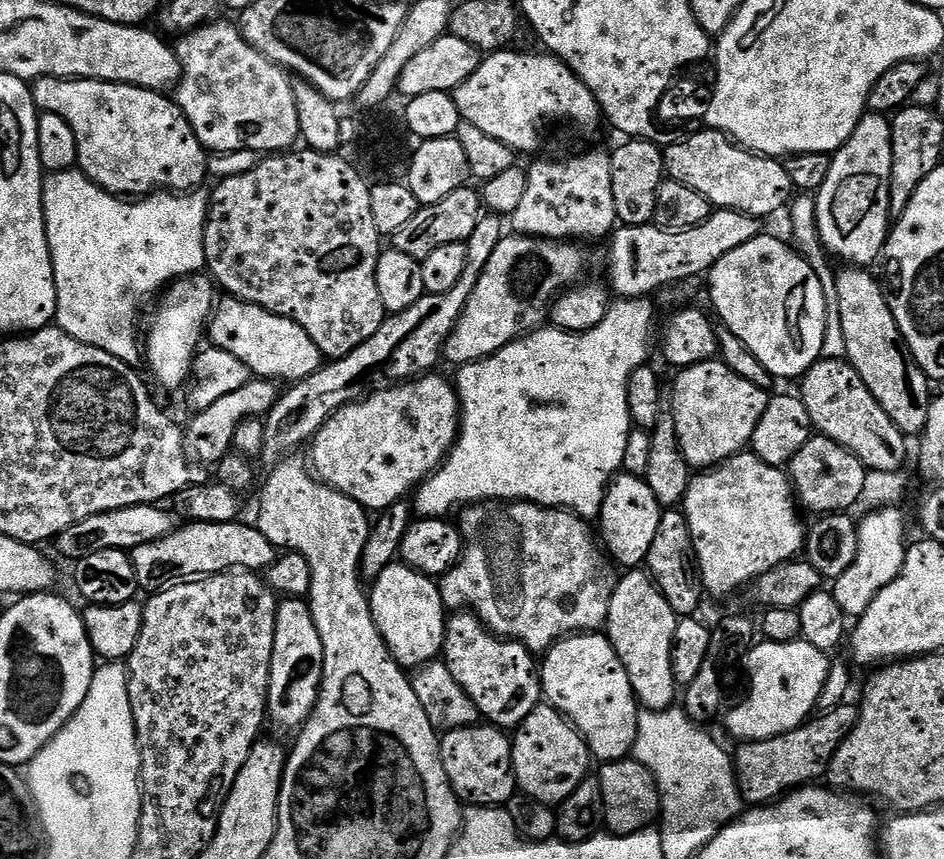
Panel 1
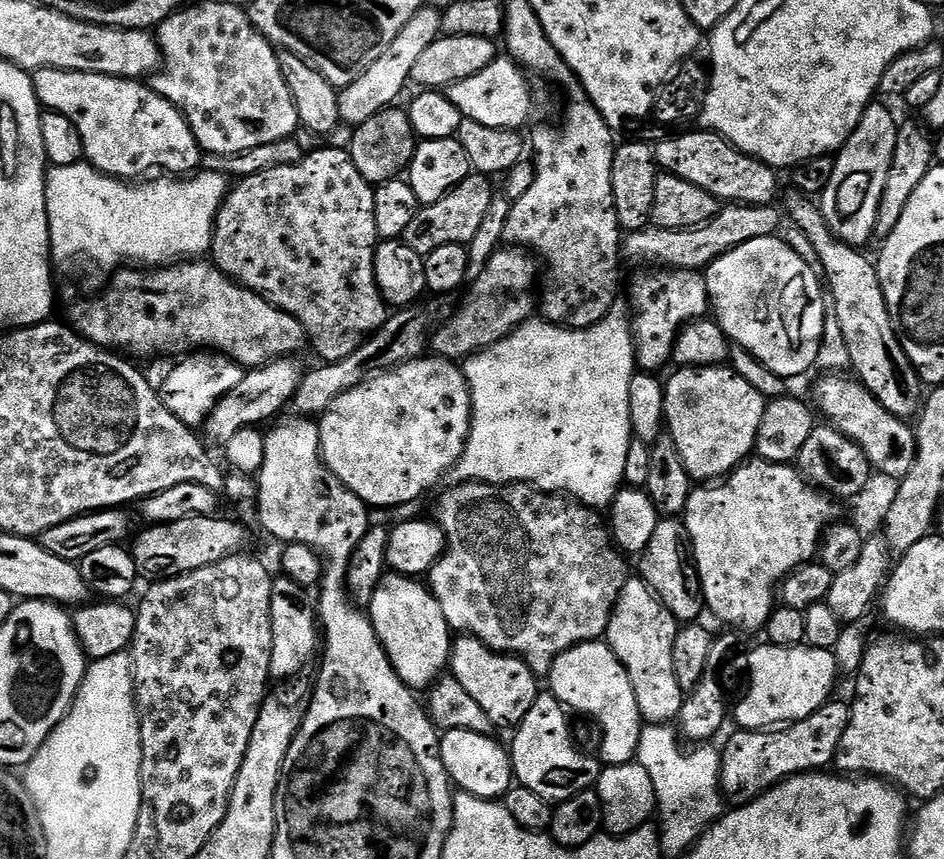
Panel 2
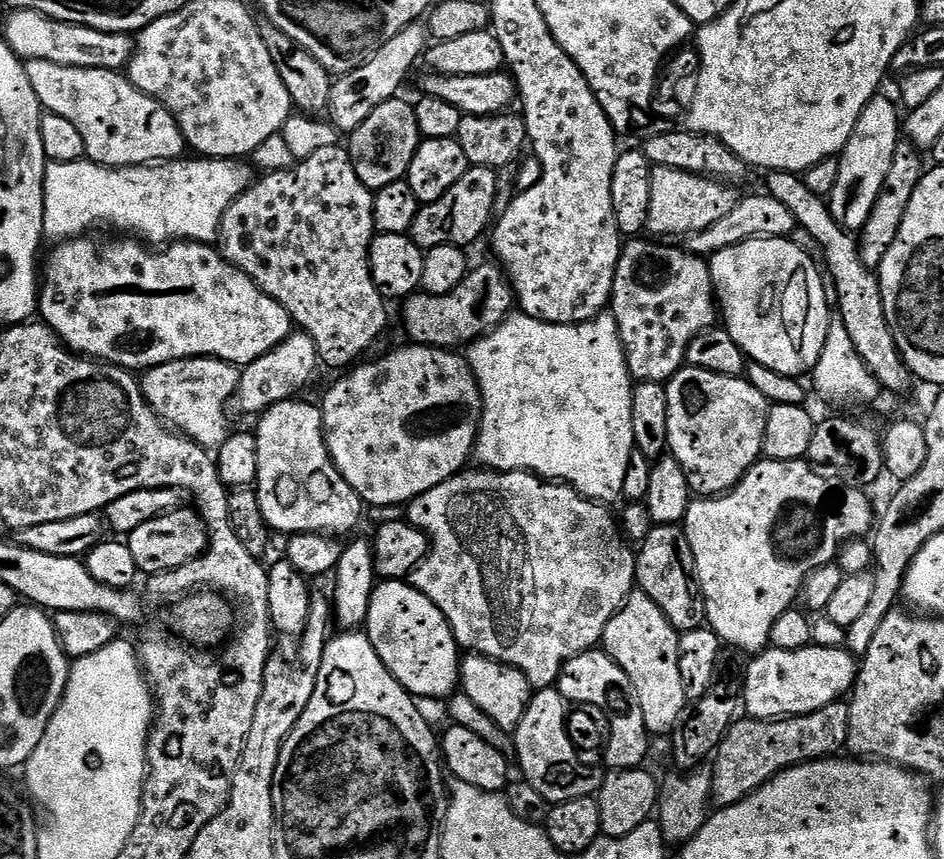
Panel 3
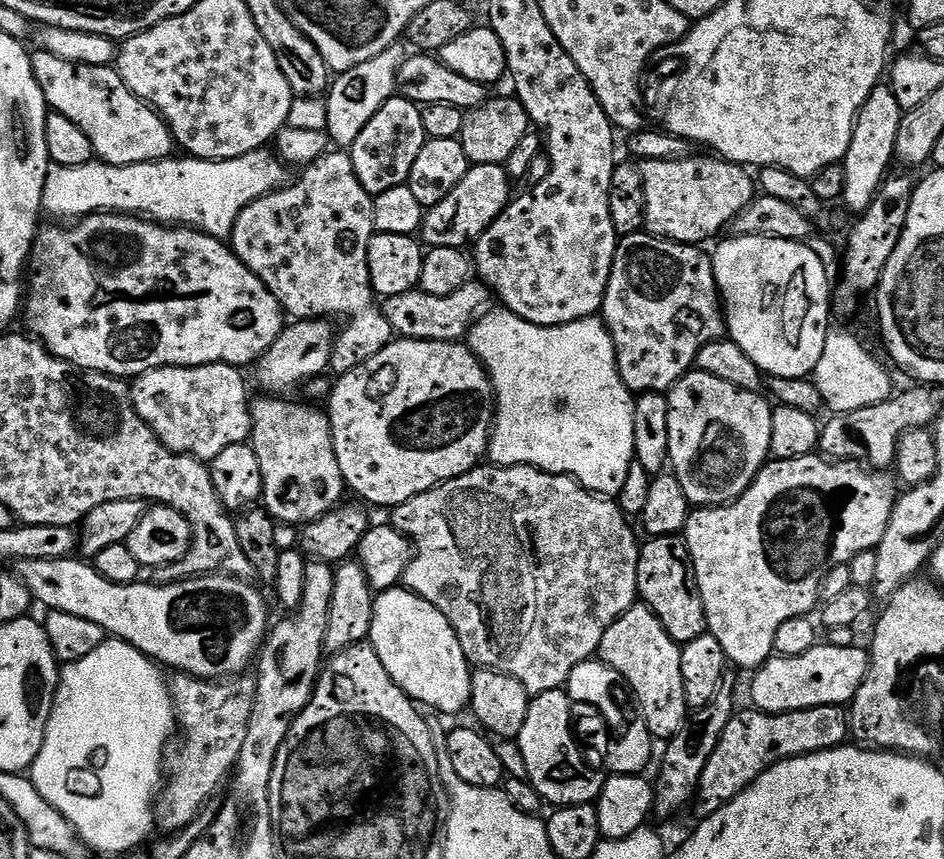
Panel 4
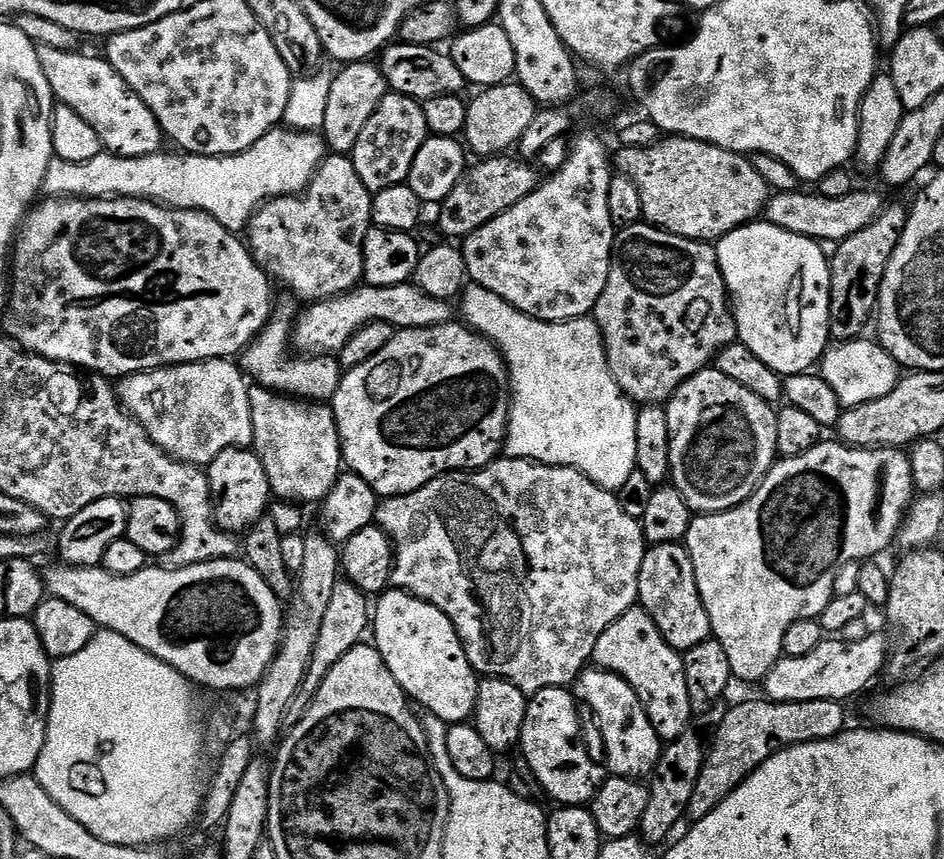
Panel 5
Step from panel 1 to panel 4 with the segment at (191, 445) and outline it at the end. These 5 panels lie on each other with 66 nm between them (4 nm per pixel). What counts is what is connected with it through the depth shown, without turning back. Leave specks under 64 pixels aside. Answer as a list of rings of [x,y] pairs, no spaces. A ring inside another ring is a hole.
[[[300,320],[297,324],[289,323],[280,331],[280,337],[254,365],[256,380],[264,391],[261,393],[284,394],[287,393],[284,392],[287,388],[292,388],[295,384],[303,385],[313,378],[323,377],[330,362],[333,339],[334,328],[324,320]]]

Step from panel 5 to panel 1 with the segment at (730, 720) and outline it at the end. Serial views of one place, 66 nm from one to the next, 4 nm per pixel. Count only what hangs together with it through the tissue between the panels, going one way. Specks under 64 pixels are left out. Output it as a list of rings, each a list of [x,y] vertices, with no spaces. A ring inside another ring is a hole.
[[[845,702],[825,711],[824,716],[813,715],[799,728],[774,738],[750,740],[739,745],[734,752],[736,782],[741,801],[748,806],[763,806],[773,803],[781,796],[811,785],[825,775],[833,754],[846,742],[860,720],[860,710],[855,703]]]

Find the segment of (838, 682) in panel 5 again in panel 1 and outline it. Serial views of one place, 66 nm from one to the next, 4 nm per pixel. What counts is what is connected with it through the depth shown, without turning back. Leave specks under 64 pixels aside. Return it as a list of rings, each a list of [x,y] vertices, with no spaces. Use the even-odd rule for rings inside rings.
[[[803,638],[781,644],[760,642],[748,656],[752,689],[737,708],[727,709],[728,717],[727,712],[723,717],[729,734],[736,742],[747,742],[774,738],[799,728],[820,703],[829,663],[824,650],[816,649]]]

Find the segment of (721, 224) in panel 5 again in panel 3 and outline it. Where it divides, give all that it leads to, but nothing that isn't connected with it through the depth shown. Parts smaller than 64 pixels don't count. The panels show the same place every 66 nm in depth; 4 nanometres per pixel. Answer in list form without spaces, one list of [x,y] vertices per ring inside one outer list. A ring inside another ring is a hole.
[[[653,167],[647,231],[653,232],[651,235],[656,238],[690,237],[726,218],[726,214],[734,210],[737,199],[738,192],[733,185],[714,180],[711,176],[695,176],[692,172]]]

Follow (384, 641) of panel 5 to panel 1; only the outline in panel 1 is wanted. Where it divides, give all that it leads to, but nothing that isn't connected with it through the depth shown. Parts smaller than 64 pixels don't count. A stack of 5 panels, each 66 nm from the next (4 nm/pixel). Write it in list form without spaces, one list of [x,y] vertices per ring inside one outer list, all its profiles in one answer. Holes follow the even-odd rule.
[[[394,562],[378,574],[370,588],[372,617],[378,626],[380,636],[386,642],[390,654],[405,670],[415,670],[437,659],[444,651],[444,629],[446,627],[446,609],[440,597],[440,585],[433,577],[423,576],[409,564]]]

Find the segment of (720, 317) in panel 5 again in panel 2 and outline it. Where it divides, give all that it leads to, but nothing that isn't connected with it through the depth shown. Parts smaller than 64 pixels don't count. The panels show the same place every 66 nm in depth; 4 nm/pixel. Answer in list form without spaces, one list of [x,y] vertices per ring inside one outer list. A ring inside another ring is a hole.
[[[656,266],[640,271],[644,272],[626,284],[627,303],[632,311],[632,339],[636,342],[637,365],[645,372],[656,374],[664,363],[672,360],[672,348],[681,328],[701,319],[709,311],[708,287],[704,284],[703,275],[696,270]]]

